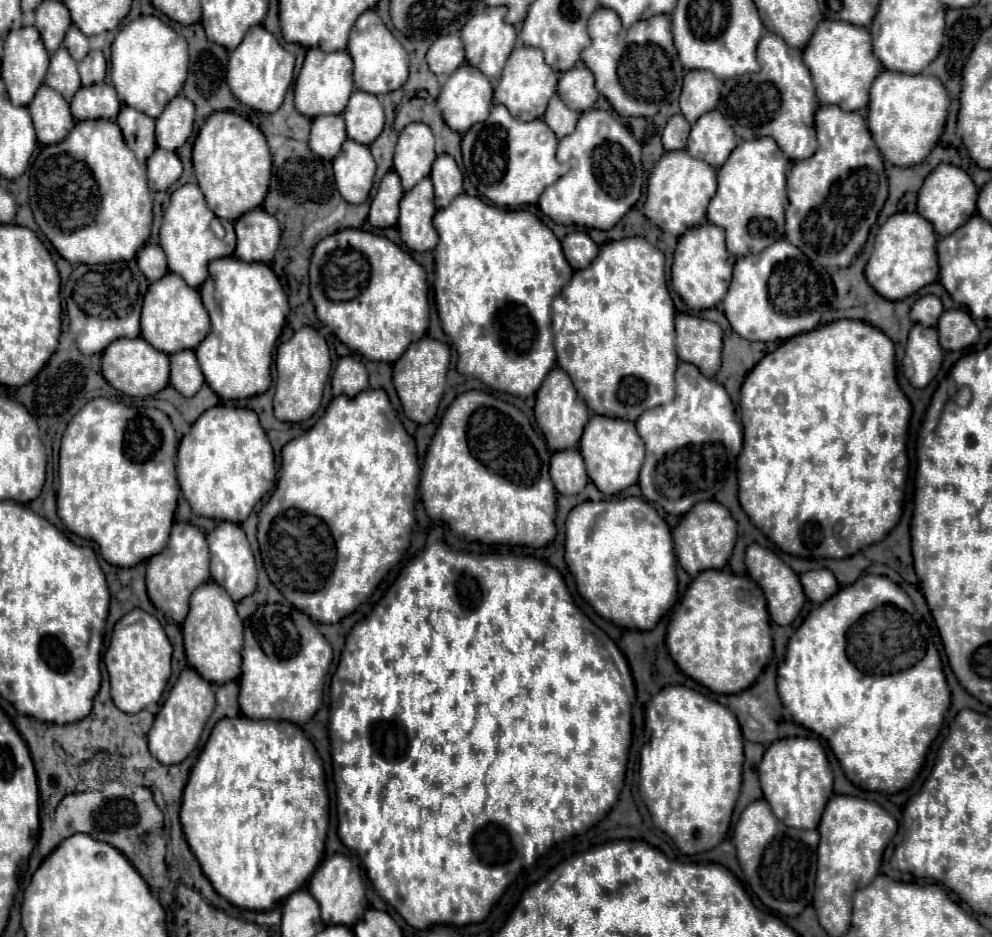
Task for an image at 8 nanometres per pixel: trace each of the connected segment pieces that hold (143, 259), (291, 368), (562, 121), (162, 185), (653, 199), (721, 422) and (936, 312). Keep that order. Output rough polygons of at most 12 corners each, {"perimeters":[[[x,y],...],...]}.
{"perimeters":[[[141,248],[137,264],[149,282],[169,272],[165,252]],[[303,326],[277,348],[275,418],[309,420],[331,356]],[[555,94],[543,120],[563,138],[575,130],[579,112]],[[157,148],[147,160],[149,188],[167,190],[183,172],[175,152]],[[665,152],[643,212],[679,238],[705,222],[715,170]],[[679,362],[677,396],[635,422],[643,496],[711,500],[743,432],[725,388]],[[933,294],[919,298],[911,320],[935,326],[943,304]]]}

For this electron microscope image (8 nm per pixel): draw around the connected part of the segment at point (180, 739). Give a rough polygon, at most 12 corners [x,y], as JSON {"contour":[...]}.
{"contour":[[185,668],[149,730],[149,752],[179,764],[215,708],[213,684]]}

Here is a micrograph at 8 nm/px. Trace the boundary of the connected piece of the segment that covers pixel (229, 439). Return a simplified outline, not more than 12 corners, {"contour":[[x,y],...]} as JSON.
{"contour":[[205,410],[183,436],[191,510],[241,524],[275,484],[253,410]]}

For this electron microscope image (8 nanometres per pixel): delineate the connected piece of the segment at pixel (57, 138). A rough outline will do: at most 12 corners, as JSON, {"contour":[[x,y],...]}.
{"contour":[[47,84],[29,112],[41,144],[75,126],[69,102]]}

